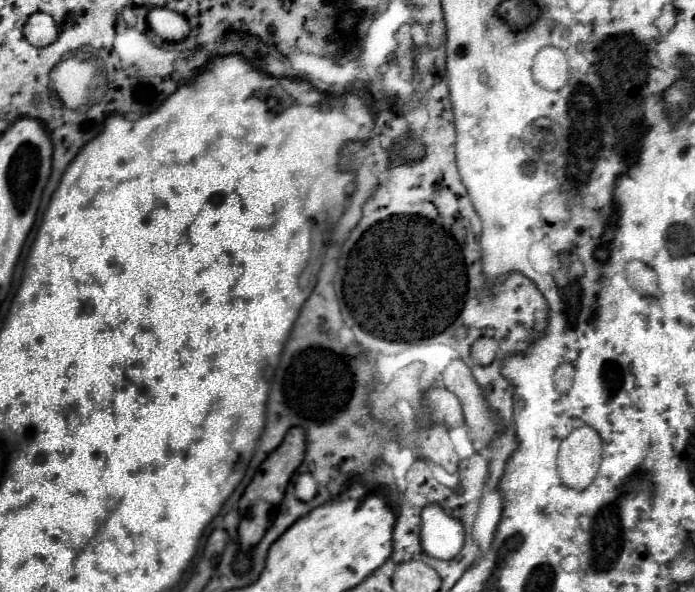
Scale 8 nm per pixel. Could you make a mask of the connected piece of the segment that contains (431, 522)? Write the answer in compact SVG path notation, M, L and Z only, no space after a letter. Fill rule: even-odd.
M431 503L421 511L421 549L429 557L453 559L465 541L463 523L449 515L441 505Z

